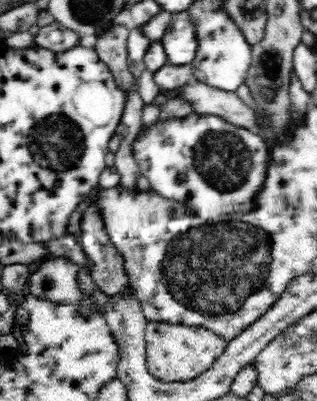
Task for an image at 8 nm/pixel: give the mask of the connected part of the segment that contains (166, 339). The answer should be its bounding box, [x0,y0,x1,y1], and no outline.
[146,320,228,382]

